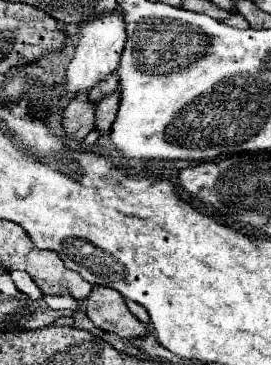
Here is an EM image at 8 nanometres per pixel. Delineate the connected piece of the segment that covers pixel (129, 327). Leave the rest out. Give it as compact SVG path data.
M94 286L86 298L86 312L92 322L96 322L96 326L104 328L106 332L116 332L128 340L150 336L146 324L140 324L140 320L128 312L124 298L112 288Z

